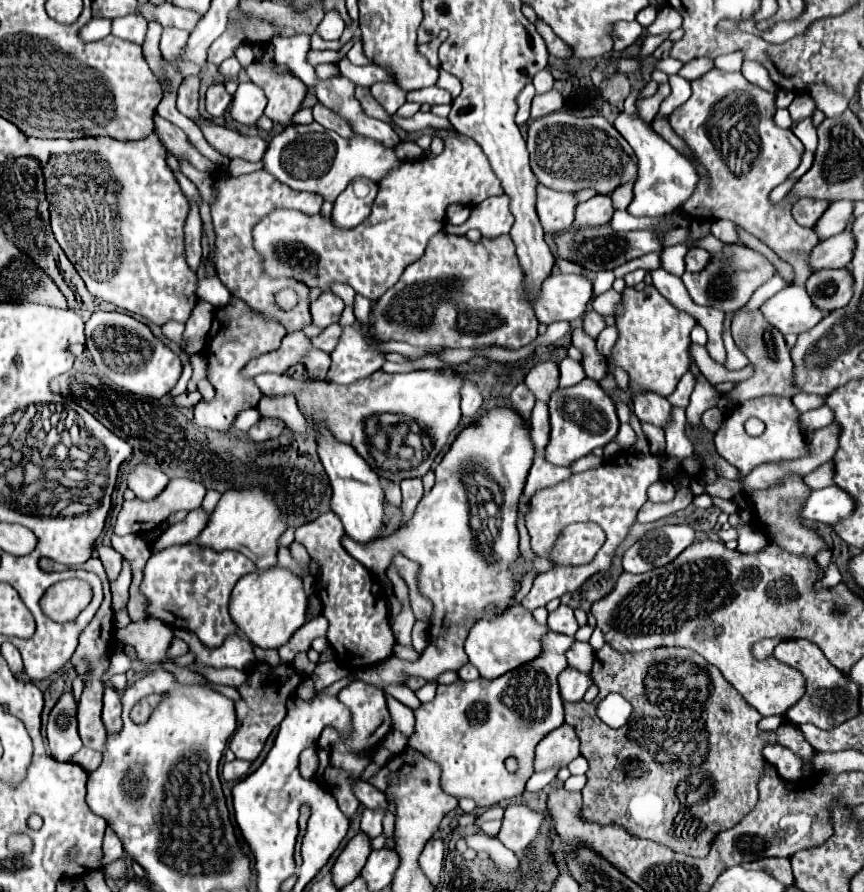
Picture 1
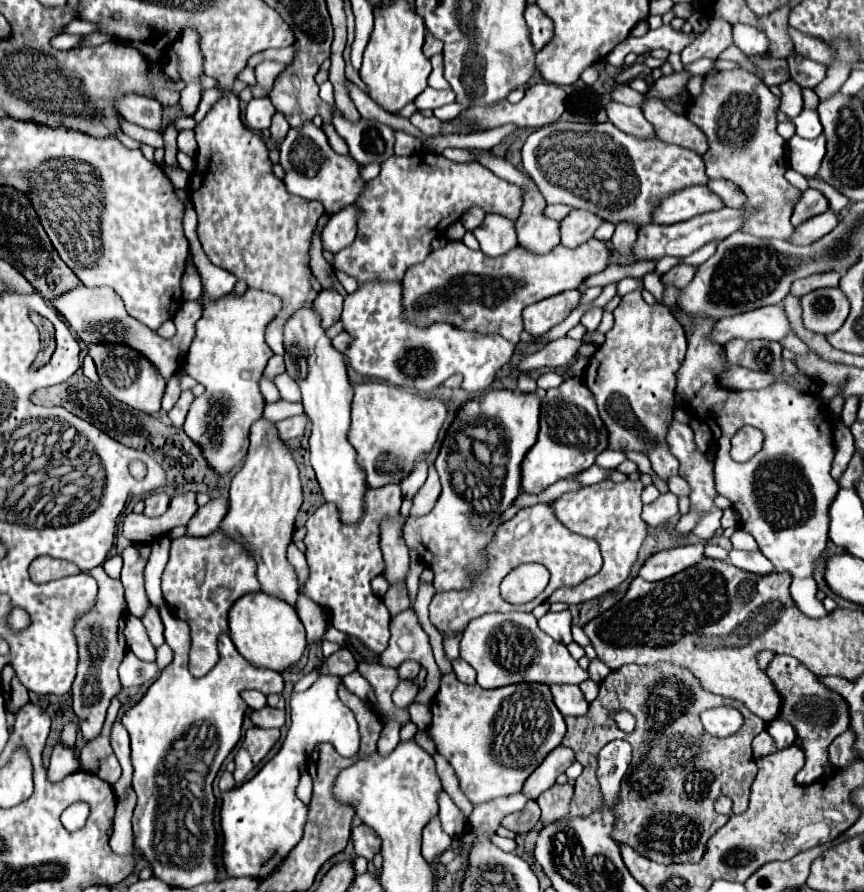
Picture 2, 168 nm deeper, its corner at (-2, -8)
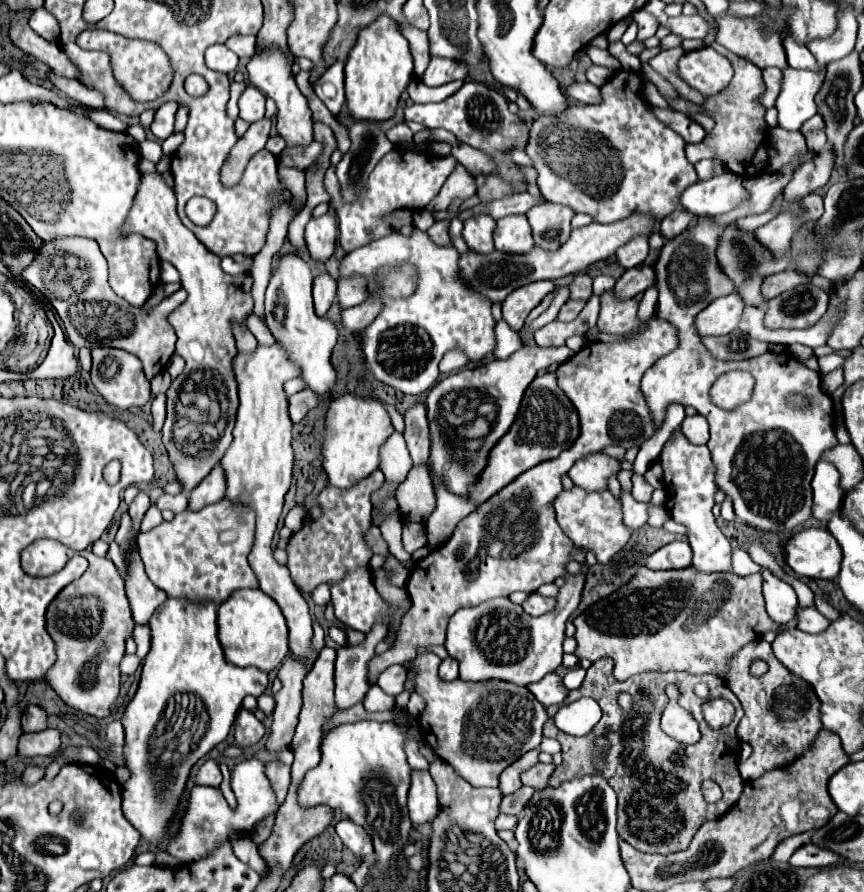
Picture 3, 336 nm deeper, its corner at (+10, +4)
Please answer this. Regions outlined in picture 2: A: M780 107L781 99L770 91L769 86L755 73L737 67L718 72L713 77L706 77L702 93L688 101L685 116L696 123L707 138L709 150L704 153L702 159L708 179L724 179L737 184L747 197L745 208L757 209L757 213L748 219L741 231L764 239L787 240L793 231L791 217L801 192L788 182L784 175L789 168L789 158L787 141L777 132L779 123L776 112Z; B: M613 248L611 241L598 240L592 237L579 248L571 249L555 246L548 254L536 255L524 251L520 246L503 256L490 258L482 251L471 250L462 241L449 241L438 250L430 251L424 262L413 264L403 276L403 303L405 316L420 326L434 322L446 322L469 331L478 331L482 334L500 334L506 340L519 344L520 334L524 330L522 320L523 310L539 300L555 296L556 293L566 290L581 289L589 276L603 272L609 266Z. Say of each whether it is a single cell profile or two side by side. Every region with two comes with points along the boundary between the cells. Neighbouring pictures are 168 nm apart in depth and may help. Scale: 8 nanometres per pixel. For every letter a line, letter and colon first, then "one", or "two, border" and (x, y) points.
A: one
B: one

